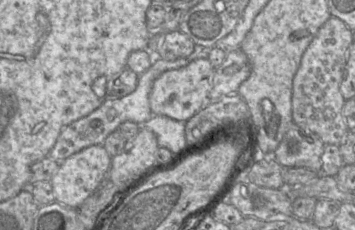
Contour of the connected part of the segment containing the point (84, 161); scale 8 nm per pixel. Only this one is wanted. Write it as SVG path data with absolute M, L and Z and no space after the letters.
M92 145L62 161L51 179L55 201L77 209L106 180L111 157L103 145Z

